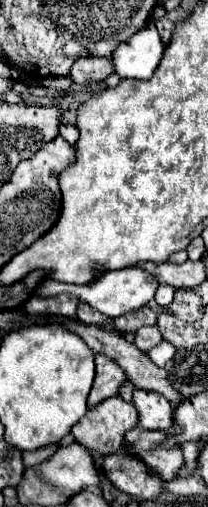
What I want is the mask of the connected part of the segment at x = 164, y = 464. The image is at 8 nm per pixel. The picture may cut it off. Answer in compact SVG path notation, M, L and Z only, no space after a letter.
M133 428L125 434L125 450L143 460L151 470L155 470L165 482L173 480L181 466L183 466L183 454L181 447L172 449L163 448L167 434L165 432L149 432L143 428Z

